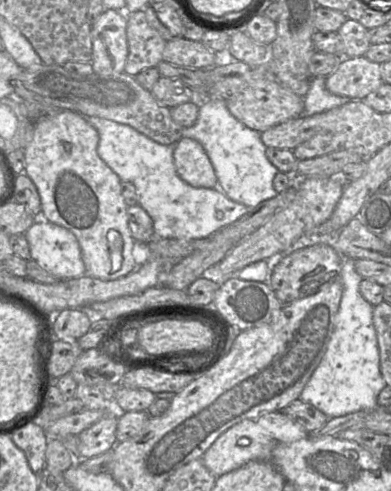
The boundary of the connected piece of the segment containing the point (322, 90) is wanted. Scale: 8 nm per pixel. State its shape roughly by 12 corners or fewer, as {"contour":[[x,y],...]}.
{"contour":[[314,77],[304,97],[303,116],[344,105],[352,99],[330,93],[326,77]]}

